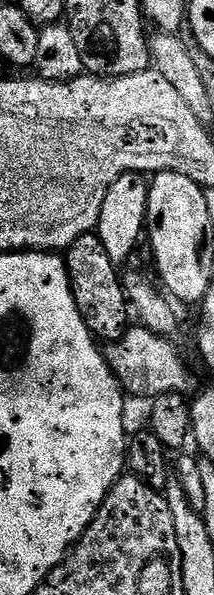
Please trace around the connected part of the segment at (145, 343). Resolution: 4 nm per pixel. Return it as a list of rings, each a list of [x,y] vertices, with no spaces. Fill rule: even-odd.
[[[133,326],[123,334],[123,338],[112,341],[104,349],[104,353],[111,370],[119,378],[121,387],[130,397],[156,398],[168,392],[184,393],[185,384],[189,388],[197,384],[196,378],[189,373],[180,350],[173,343],[172,339],[153,333],[147,328]]]

